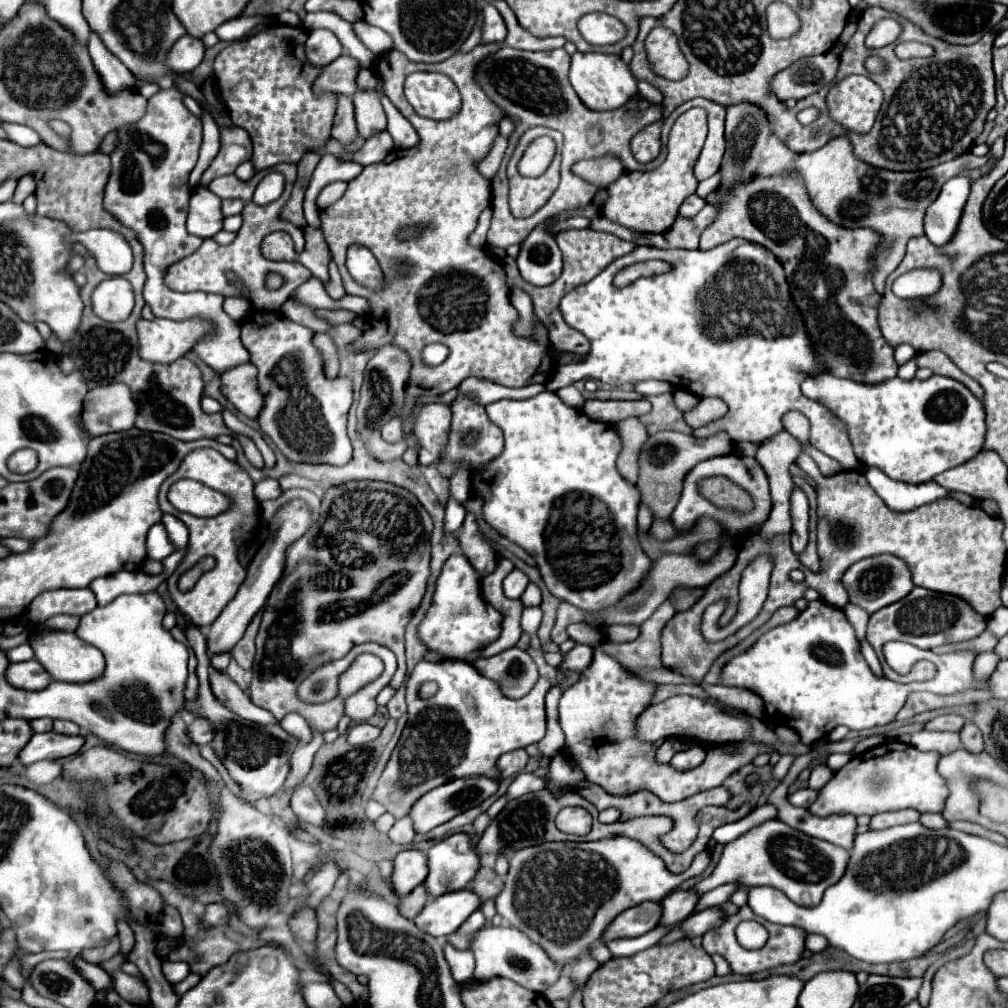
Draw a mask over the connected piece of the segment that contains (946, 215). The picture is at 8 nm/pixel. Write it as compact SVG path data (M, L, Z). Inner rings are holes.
M955 176L943 186L939 198L931 204L931 208L927 208L925 236L935 246L947 244L947 240L951 240L951 236L955 234L959 216L963 212L967 196L969 196L969 188L971 188L969 178Z

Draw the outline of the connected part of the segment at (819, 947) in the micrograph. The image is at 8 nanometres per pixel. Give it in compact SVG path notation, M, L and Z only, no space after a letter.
M809 934L809 938L807 938L807 950L811 950L811 952L823 952L827 946L829 946L829 942L827 942L825 936Z

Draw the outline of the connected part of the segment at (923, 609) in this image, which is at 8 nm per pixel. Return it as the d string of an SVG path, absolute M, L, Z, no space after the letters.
M913 588L899 602L889 604L889 606L877 610L875 614L871 614L869 624L867 624L867 642L877 652L879 660L881 660L881 666L883 666L883 672L885 672L885 678L889 678L893 682L925 680L927 674L917 674L917 668L911 670L905 676L891 670L889 664L885 662L885 658L883 658L883 644L889 642L889 640L899 640L899 642L909 642L917 648L931 650L935 646L971 640L971 638L977 638L985 630L983 618L985 618L983 614L979 614L967 600L963 600L959 596L939 594L939 592L933 592L933 590L927 590L927 588Z

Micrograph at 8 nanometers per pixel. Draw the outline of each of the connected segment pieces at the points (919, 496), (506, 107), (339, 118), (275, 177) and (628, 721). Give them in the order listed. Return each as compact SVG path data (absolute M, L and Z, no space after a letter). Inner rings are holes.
M865 468L865 478L869 480L873 490L885 500L885 504L891 510L915 510L915 508L919 508L927 502L939 500L939 498L955 498L957 502L961 502L965 506L981 506L981 502L971 498L969 494L941 488L935 482L903 484L903 482L891 480L879 468Z
M501 44L499 50L489 54L487 58L483 58L475 68L475 82L483 88L483 92L515 124L515 130L509 136L509 146L505 150L501 168L491 178L493 220L491 220L491 228L487 232L487 242L497 246L497 248L507 248L511 244L521 244L525 240L527 232L531 232L531 228L535 228L543 220L547 220L547 218L551 218L551 216L555 216L555 214L559 214L567 208L587 206L593 200L593 196L597 194L597 188L571 172L571 166L575 162L579 162L583 158L599 158L599 156L605 156L605 154L613 154L613 156L623 160L625 170L651 170L651 168L659 166L665 160L665 154L667 154L667 134L671 130L671 124L677 120L679 114L687 112L693 106L705 108L707 110L707 122L709 122L709 136L707 136L707 142L703 146L701 158L695 164L695 176L697 176L697 180L705 180L719 170L719 164L721 164L721 158L723 158L723 152L725 152L725 138L723 138L725 108L723 106L715 104L711 100L705 100L705 98L693 98L685 106L679 106L669 118L663 118L663 112L661 112L659 104L651 104L641 96L633 96L625 106L621 106L617 110L609 110L609 112L589 110L579 100L579 96L575 94L575 90L569 82L569 64L571 64L571 56L565 52L565 48L557 48L557 50L549 50L549 52L525 52L525 50L515 50L515 48L509 48L507 44ZM653 122L663 122L663 128L661 128L663 148L661 148L661 154L655 160L651 160L647 164L639 164L635 160L633 152L629 150L629 142L635 134L639 134L645 126L649 126ZM533 126L555 128L565 136L563 162L561 162L561 184L555 190L555 194L549 198L545 208L537 210L529 218L513 218L511 212L509 212L509 204L507 204L507 174L505 174L505 168L507 168L507 162L513 154L513 148L515 148L519 136Z
M335 94L335 96L337 96L337 112L335 112L331 138L347 144L347 142L355 140L355 136L357 136L353 102L351 102L351 96L347 96L347 94Z
M270 172L258 184L253 195L253 202L258 205L265 205L277 200L283 193L284 187L283 175L278 172Z
M595 652L593 662L587 670L583 670L581 680L577 684L573 684L571 688L567 688L559 700L559 724L565 732L567 744L563 748L563 752L567 752L569 756L573 756L581 770L585 772L587 780L593 784L599 784L603 790L607 790L609 794L631 794L637 790L649 790L655 796L659 796L663 802L675 802L675 800L683 800L695 792L703 792L709 788L719 786L731 772L735 772L737 768L753 762L753 758L761 752L771 752L765 744L747 744L747 742L739 742L741 750L737 754L723 754L719 748L711 748L707 752L707 758L701 766L689 770L689 772L677 772L675 768L671 768L669 764L657 764L655 762L655 750L653 744L645 744L635 740L635 718L649 706L649 700L653 696L655 684L651 682L641 682L635 676L631 676L631 672L627 672L621 664L617 664L617 660L613 660L611 656L603 654L603 652Z

